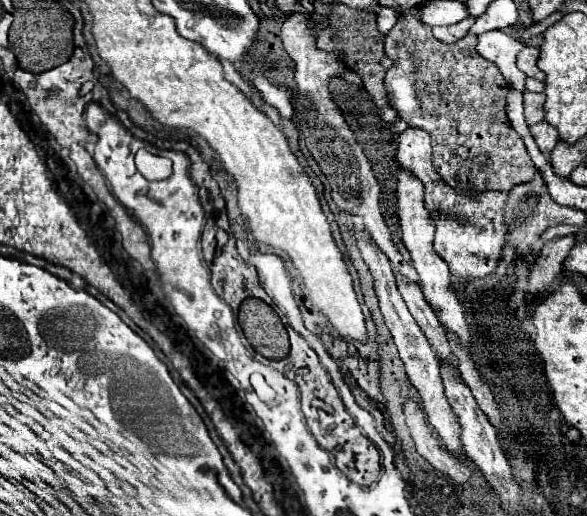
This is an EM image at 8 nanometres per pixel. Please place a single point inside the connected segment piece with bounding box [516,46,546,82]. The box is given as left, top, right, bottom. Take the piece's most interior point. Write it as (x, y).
(527, 59)

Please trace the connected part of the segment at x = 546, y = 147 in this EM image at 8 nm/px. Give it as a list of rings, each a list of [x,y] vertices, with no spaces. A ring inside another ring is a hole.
[[[538,122],[538,124],[534,124],[534,126],[530,128],[530,132],[532,132],[538,148],[542,150],[542,154],[544,154],[544,156],[550,156],[552,150],[554,150],[554,146],[556,146],[558,140],[560,140],[560,138],[558,138],[558,130],[554,130],[554,126],[550,126],[548,122]]]

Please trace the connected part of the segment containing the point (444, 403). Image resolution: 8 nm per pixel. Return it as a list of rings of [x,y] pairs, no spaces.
[[[354,228],[356,232],[356,240],[358,240],[358,246],[360,246],[360,252],[362,252],[362,258],[368,262],[370,266],[370,272],[376,280],[376,294],[378,294],[378,302],[380,302],[380,312],[384,316],[384,322],[394,338],[394,344],[398,348],[398,354],[406,366],[406,374],[412,382],[412,386],[418,390],[420,394],[420,400],[422,400],[422,408],[428,416],[428,422],[430,426],[438,432],[438,436],[442,438],[444,446],[448,452],[452,452],[454,456],[462,458],[462,460],[468,460],[466,454],[464,454],[464,446],[462,446],[462,440],[460,440],[460,434],[462,434],[462,426],[458,422],[458,416],[454,414],[446,394],[444,394],[444,384],[442,384],[442,378],[440,378],[440,360],[436,358],[436,352],[432,350],[432,346],[428,344],[426,336],[422,334],[422,330],[418,328],[416,320],[412,318],[412,314],[408,312],[398,288],[396,288],[396,278],[392,274],[392,268],[390,268],[390,260],[378,250],[378,246],[370,244],[368,238],[364,236],[364,232],[360,228]]]

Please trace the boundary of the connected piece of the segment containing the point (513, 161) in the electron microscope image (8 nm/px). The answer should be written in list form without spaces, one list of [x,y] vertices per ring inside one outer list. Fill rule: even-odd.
[[[414,6],[400,14],[396,26],[386,34],[384,52],[394,60],[394,66],[386,72],[384,84],[398,116],[412,128],[422,128],[432,136],[434,166],[442,174],[444,182],[460,190],[512,190],[520,182],[528,182],[536,166],[530,160],[524,140],[510,126],[506,118],[506,92],[508,84],[498,66],[476,52],[478,36],[466,34],[454,44],[444,44],[432,36],[432,26],[422,22],[422,8]]]

